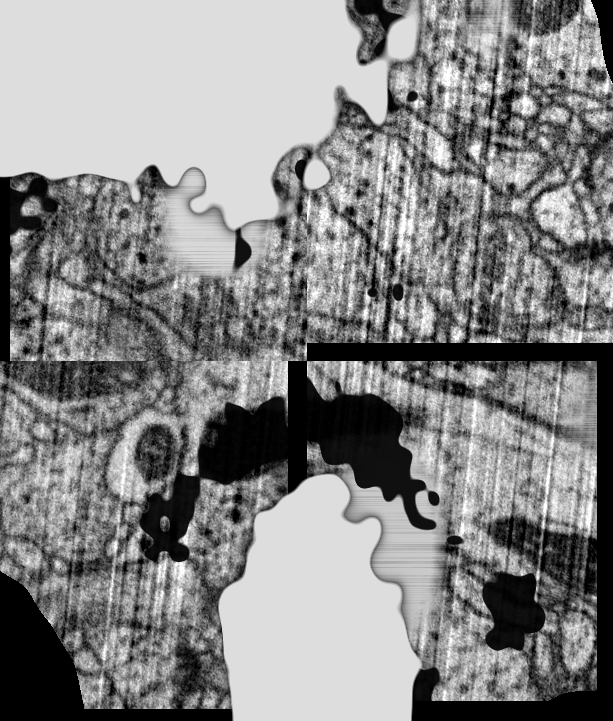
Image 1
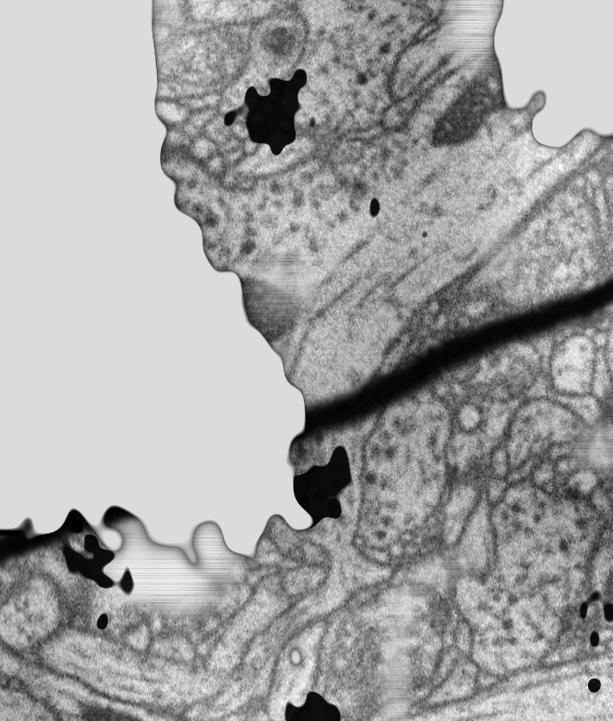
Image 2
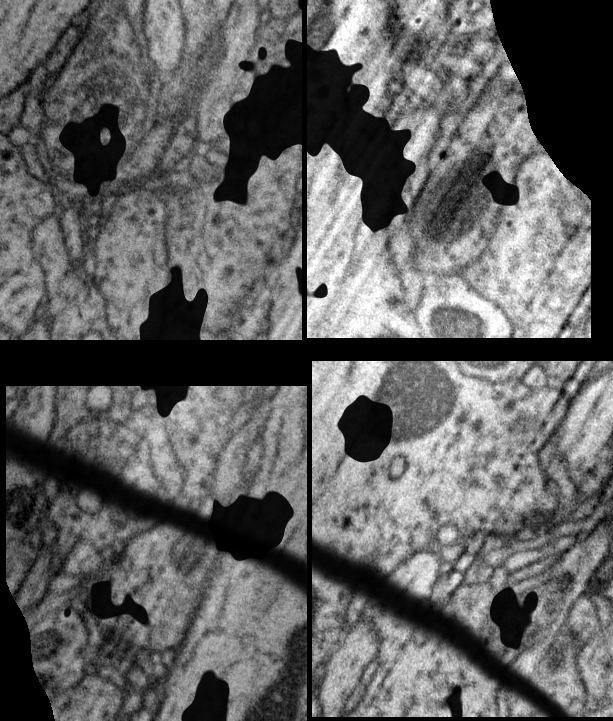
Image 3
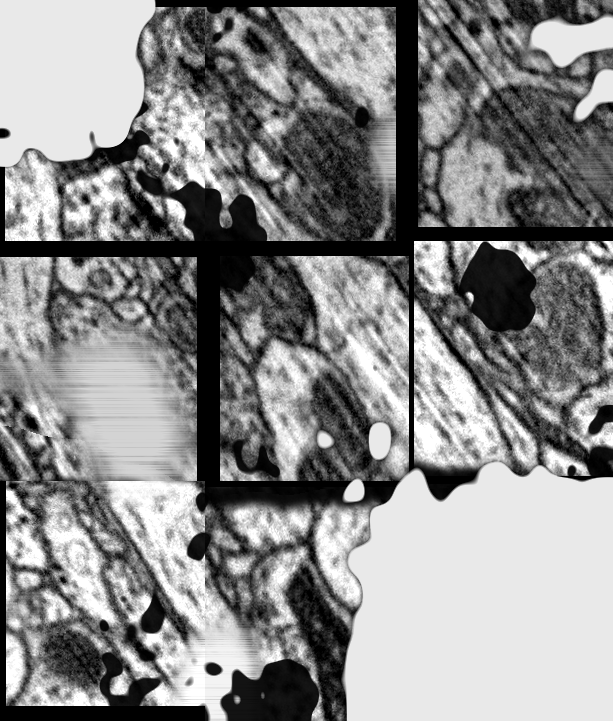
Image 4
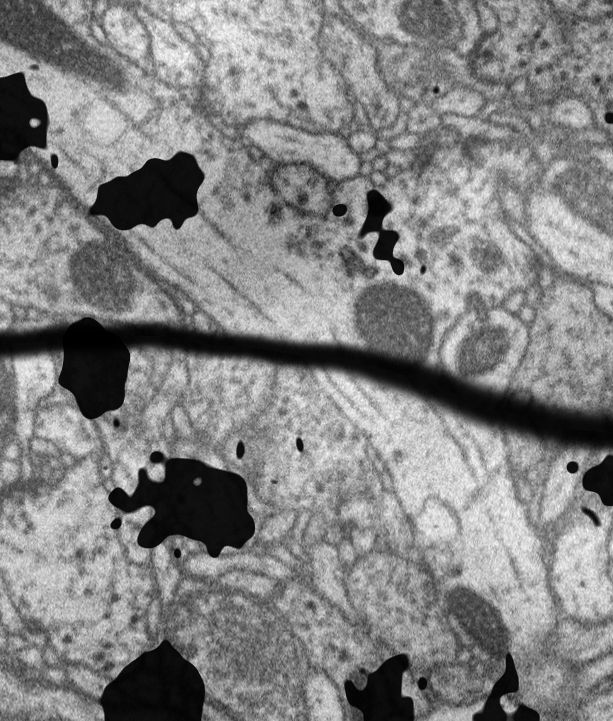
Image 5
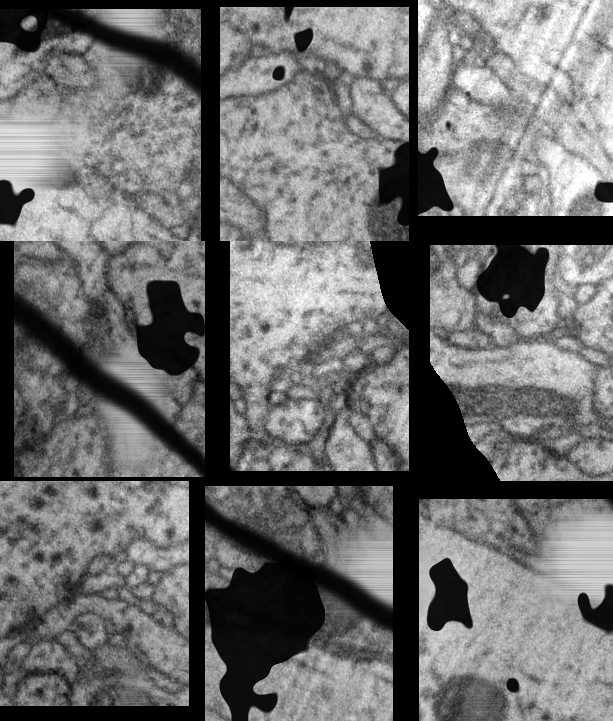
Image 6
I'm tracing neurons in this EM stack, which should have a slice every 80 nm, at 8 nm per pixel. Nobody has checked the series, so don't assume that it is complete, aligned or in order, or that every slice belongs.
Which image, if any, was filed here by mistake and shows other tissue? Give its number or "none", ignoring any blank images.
4

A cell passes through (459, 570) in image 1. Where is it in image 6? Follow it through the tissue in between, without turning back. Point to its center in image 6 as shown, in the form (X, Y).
(371, 102)

